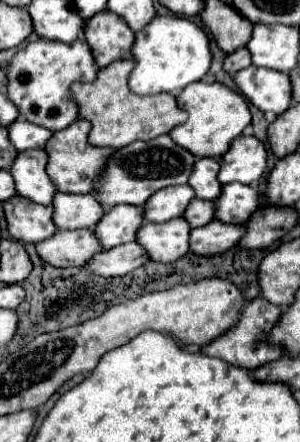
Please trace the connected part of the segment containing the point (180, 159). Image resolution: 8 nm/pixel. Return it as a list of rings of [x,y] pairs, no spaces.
[[[158,135],[150,141],[134,141],[122,149],[116,149],[102,173],[94,177],[94,197],[104,209],[110,209],[118,203],[144,205],[146,199],[162,187],[182,185],[188,181],[188,175],[194,167],[194,155],[178,147],[168,135]]]

